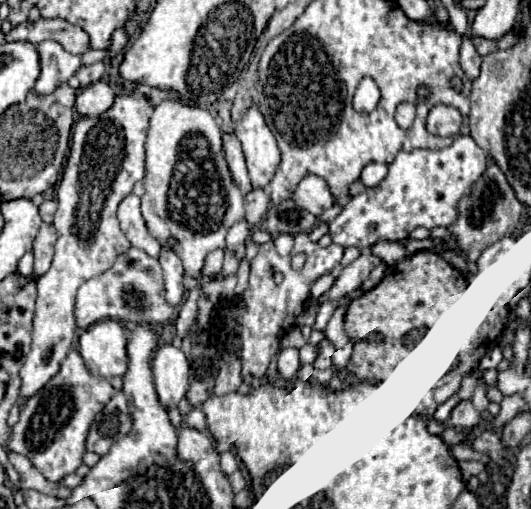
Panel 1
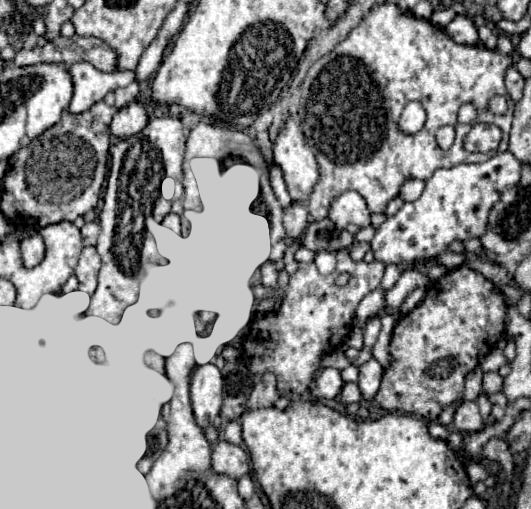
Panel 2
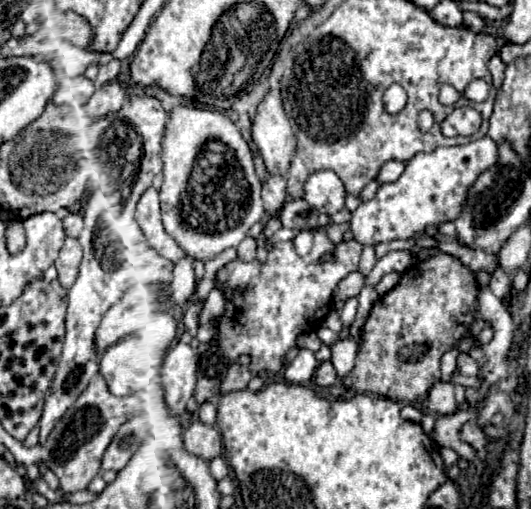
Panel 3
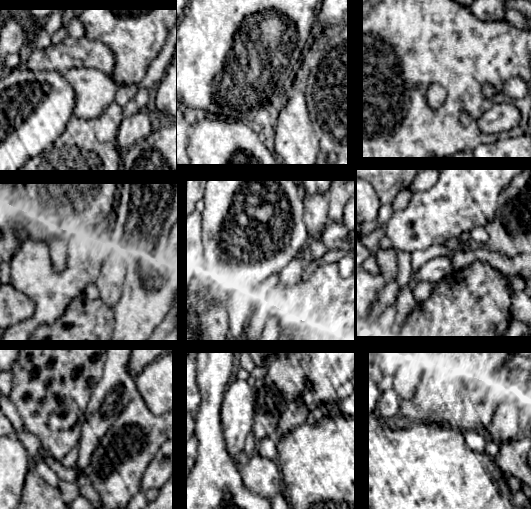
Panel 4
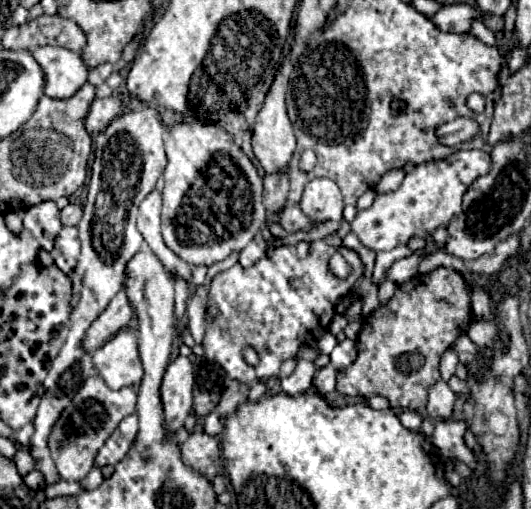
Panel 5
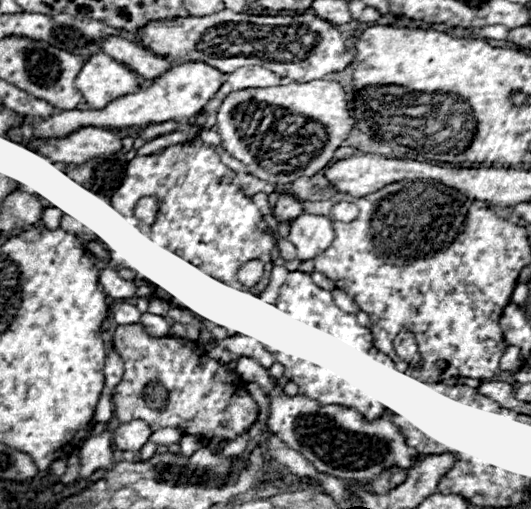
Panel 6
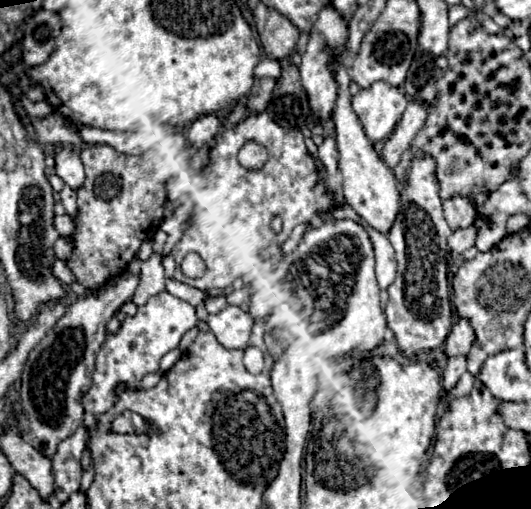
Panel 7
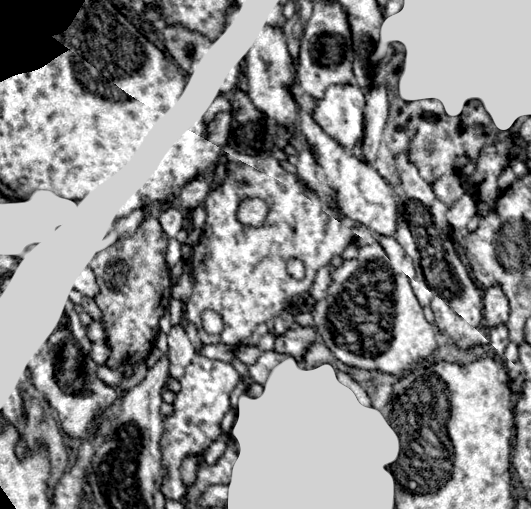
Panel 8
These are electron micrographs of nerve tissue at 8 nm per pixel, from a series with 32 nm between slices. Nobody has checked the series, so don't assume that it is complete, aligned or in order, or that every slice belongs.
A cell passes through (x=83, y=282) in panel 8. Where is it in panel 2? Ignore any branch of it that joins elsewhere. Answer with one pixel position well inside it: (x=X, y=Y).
(x=469, y=420)

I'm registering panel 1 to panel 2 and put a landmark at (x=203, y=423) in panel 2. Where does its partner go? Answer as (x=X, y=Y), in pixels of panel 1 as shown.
(x=166, y=410)

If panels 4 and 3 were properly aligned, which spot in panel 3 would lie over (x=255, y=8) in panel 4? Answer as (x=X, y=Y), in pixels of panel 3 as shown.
(x=233, y=0)

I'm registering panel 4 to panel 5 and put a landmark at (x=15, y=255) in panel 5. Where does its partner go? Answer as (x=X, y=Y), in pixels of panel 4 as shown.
(x=59, y=286)

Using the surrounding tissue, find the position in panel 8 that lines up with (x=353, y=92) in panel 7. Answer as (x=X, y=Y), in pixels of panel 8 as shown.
(x=310, y=105)

